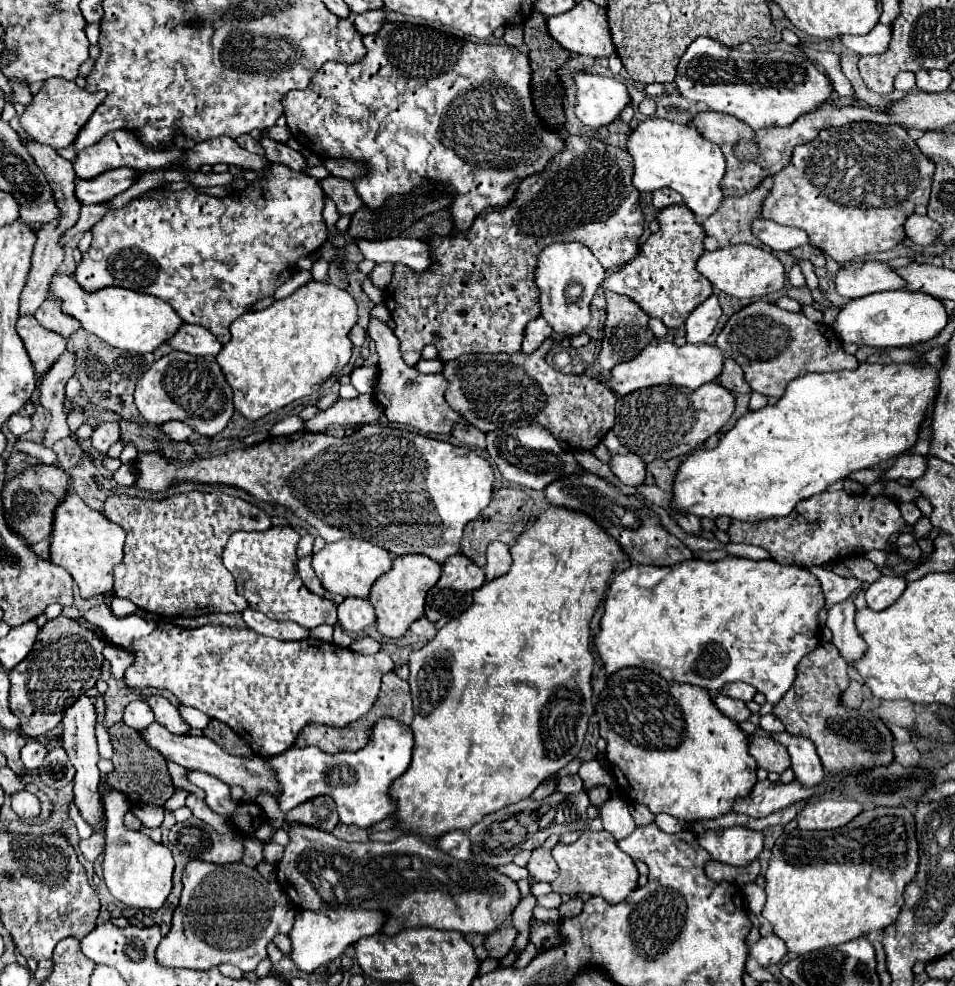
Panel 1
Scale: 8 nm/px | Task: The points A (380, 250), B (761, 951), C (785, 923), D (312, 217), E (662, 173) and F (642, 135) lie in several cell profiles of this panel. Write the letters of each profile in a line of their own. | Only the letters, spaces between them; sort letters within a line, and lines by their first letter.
A
B
C
D
E F

